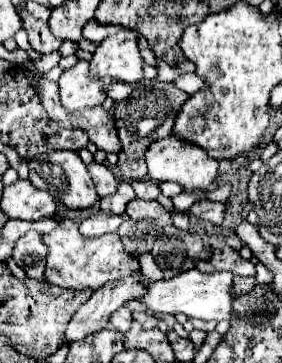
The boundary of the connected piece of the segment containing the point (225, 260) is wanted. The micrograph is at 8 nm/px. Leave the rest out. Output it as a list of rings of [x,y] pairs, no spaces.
[[[224,246],[224,248],[218,248],[212,252],[212,258],[208,262],[202,262],[198,260],[196,262],[196,268],[200,272],[220,272],[220,270],[230,270],[234,272],[236,276],[256,276],[256,266],[242,258],[234,248],[230,246]]]

